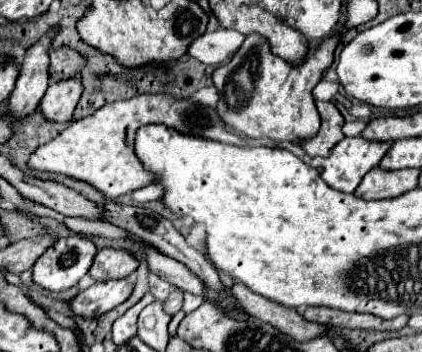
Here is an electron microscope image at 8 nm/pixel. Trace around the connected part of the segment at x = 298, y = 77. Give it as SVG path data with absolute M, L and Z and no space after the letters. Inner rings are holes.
M247 36L231 62L213 72L213 84L219 90L219 118L225 120L237 134L245 134L249 138L267 138L275 144L299 144L307 138L313 138L319 132L321 118L317 114L311 90L331 66L335 48L337 36L325 40L317 48L315 56L309 54L307 60L297 68L277 58L261 36Z

